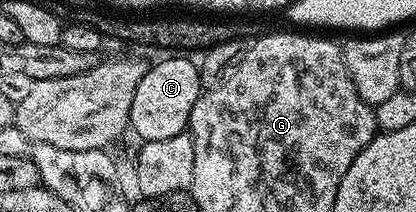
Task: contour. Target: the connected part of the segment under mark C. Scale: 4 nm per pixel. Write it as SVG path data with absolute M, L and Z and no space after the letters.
M177 57L181 58L163 58L156 66L148 65L145 76L141 76L141 84L137 84L129 126L143 142L169 140L169 136L177 136L188 129L193 104L197 104L201 93L199 67L187 59L190 57Z

